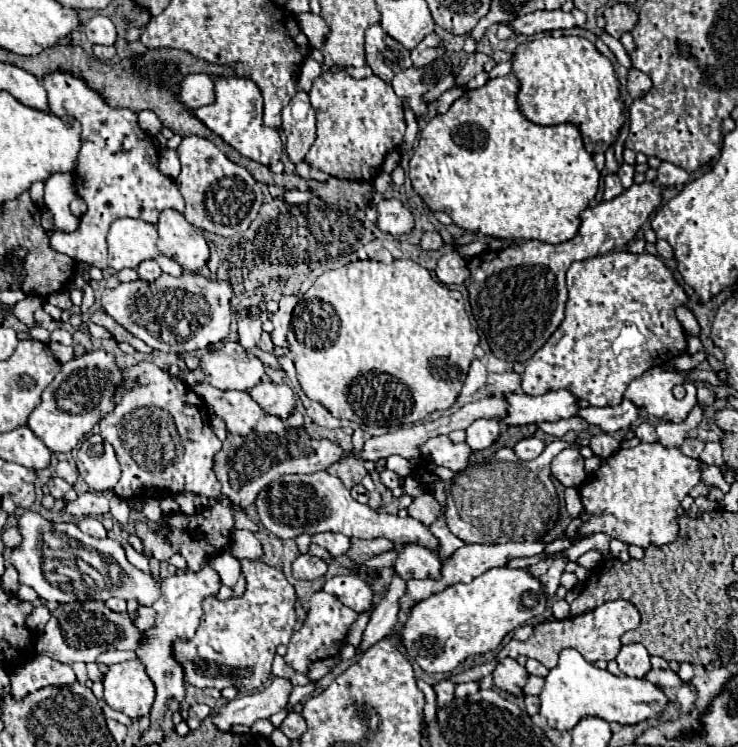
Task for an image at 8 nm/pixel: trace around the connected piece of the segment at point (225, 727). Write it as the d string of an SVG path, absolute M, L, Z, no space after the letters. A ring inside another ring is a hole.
M271 677L271 685L263 691L243 695L217 709L217 717L213 717L213 723L219 731L231 731L233 725L251 727L255 721L269 719L273 713L285 709L285 705L289 703L291 689L293 683L289 679Z

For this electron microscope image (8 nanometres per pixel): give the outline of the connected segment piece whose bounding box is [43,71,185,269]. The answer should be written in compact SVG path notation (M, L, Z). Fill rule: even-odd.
M59 71L49 73L47 77L43 77L43 87L47 91L47 101L49 101L51 113L55 113L63 119L73 117L81 123L83 147L79 151L79 159L77 159L77 167L75 167L75 187L77 187L77 195L87 205L85 215L79 219L77 233L55 231L55 235L51 237L51 247L59 253L69 255L75 261L85 261L85 263L95 265L99 269L107 269L107 241L105 241L105 237L107 237L107 231L115 219L133 217L133 219L141 219L141 221L155 225L159 219L159 213L163 209L175 209L175 211L183 213L183 209L185 209L183 197L181 197L175 181L165 177L163 173L159 173L159 169L157 169L159 151L153 145L153 139L137 125L137 115L133 111L109 107L97 91L89 89L83 79L77 79L71 73L59 73Z

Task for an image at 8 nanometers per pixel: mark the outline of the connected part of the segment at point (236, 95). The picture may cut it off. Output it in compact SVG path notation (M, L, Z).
M215 77L215 103L195 109L195 117L201 119L213 133L217 133L225 143L237 149L241 155L270 166L281 159L283 141L277 129L263 125L263 97L259 87L251 79L241 77Z

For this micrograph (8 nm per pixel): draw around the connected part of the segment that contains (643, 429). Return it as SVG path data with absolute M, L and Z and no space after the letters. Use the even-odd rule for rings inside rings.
M647 422L642 423L636 430L635 435L642 443L656 442L655 427Z

